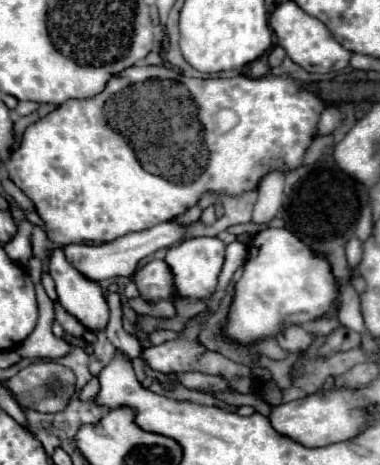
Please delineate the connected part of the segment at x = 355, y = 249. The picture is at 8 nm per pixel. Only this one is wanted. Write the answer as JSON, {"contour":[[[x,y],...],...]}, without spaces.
{"contour":[[[353,236],[353,238],[347,242],[345,252],[347,252],[347,260],[349,260],[349,264],[351,264],[351,266],[357,266],[359,260],[361,260],[361,240]]]}

